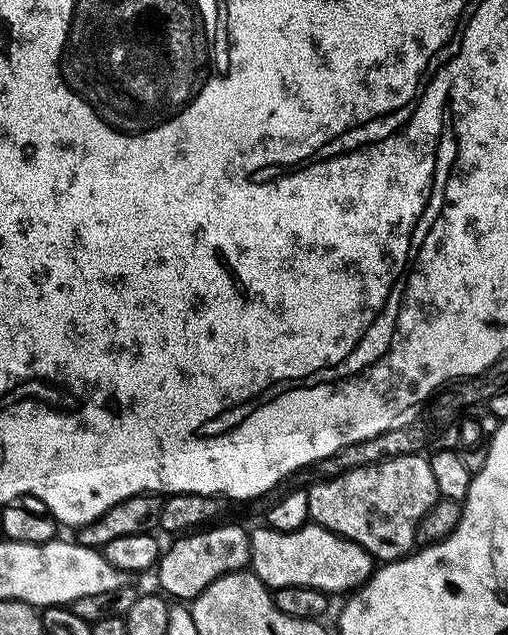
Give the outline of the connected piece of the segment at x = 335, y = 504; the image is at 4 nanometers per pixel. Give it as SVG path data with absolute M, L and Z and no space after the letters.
M424 455L388 459L385 463L354 469L336 479L317 482L308 491L308 496L313 524L324 527L342 539L357 543L381 564L396 563L400 559L407 559L417 550L416 534L419 523L434 509L436 503L441 501L438 481L434 481L431 458Z

